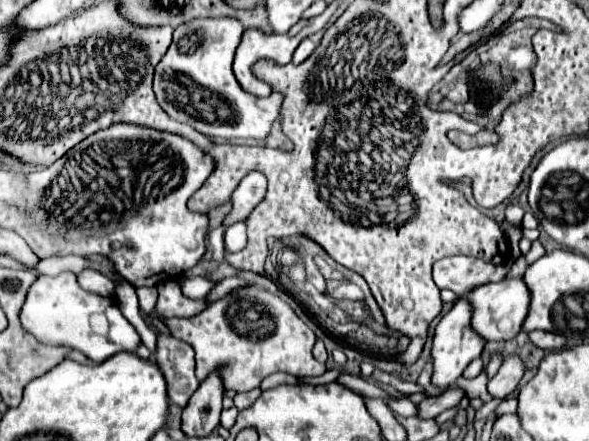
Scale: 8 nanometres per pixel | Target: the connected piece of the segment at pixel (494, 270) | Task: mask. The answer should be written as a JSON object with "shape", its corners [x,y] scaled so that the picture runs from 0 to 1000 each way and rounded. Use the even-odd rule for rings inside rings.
{"shape":[[[786,578],[756,583],[735,601],[735,633],[745,655],[766,655],[779,669],[779,660],[793,660],[793,651],[851,637],[871,594],[871,585],[851,599],[837,599]]]}

